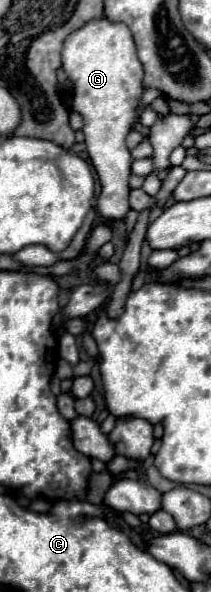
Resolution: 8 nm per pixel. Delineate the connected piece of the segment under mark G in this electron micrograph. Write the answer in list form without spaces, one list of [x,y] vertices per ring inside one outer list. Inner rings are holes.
[[[107,19],[85,23],[65,41],[63,69],[75,87],[73,111],[81,113],[85,121],[87,153],[101,181],[101,195],[95,209],[107,221],[121,221],[131,209],[129,177],[133,159],[125,147],[125,137],[131,123],[137,121],[137,103],[143,93],[143,67],[137,59],[131,31],[125,23],[109,23]]]

